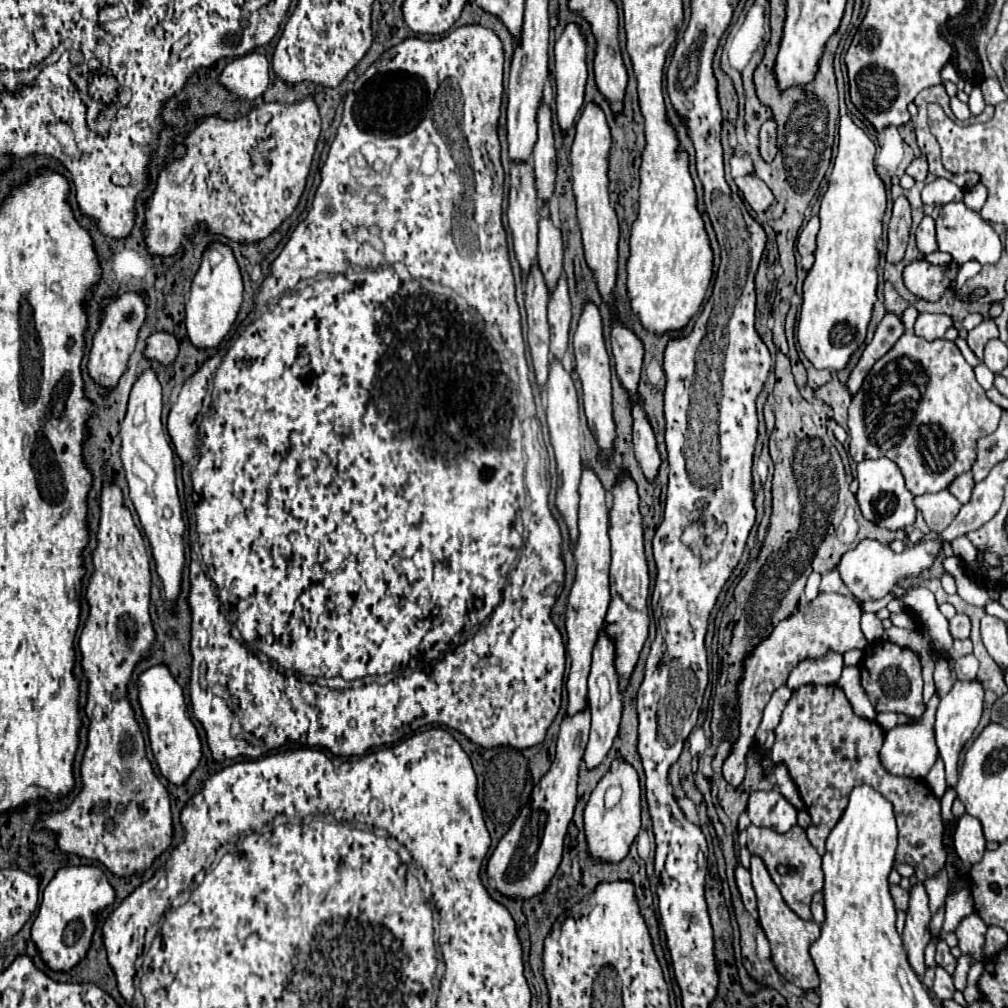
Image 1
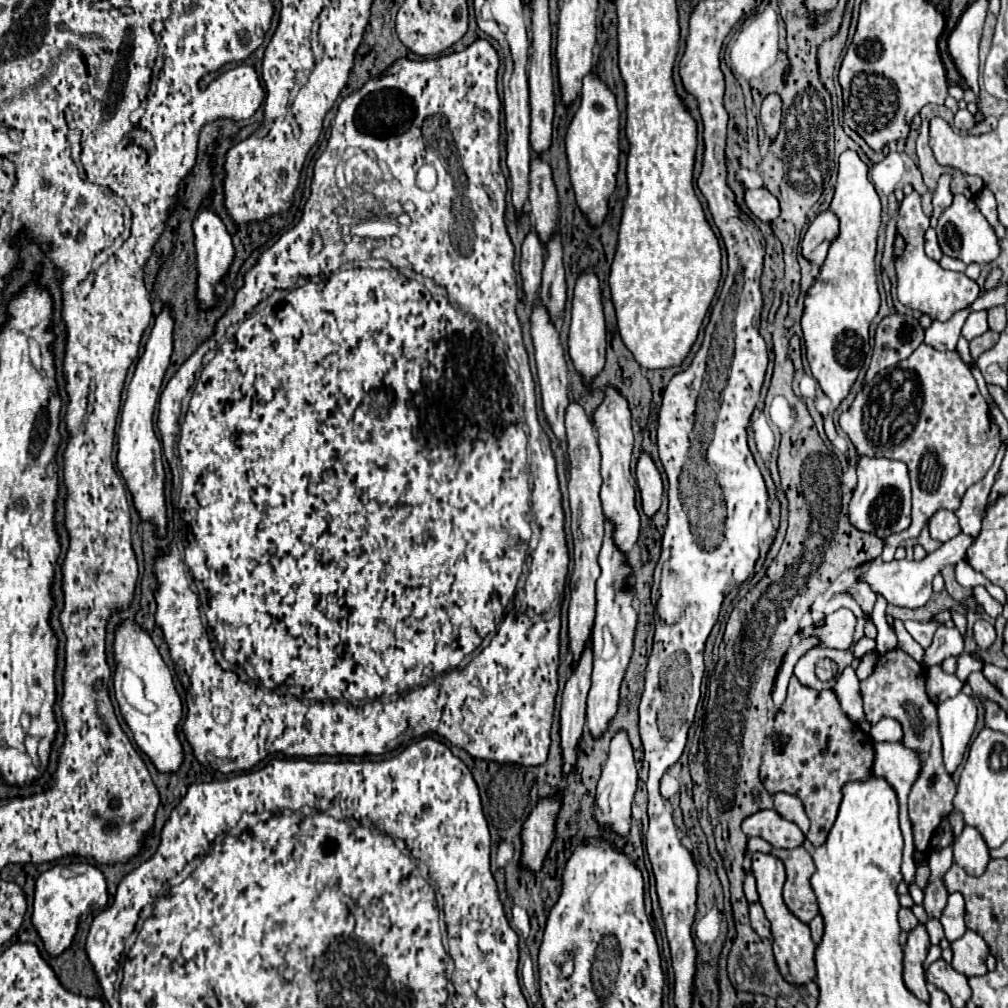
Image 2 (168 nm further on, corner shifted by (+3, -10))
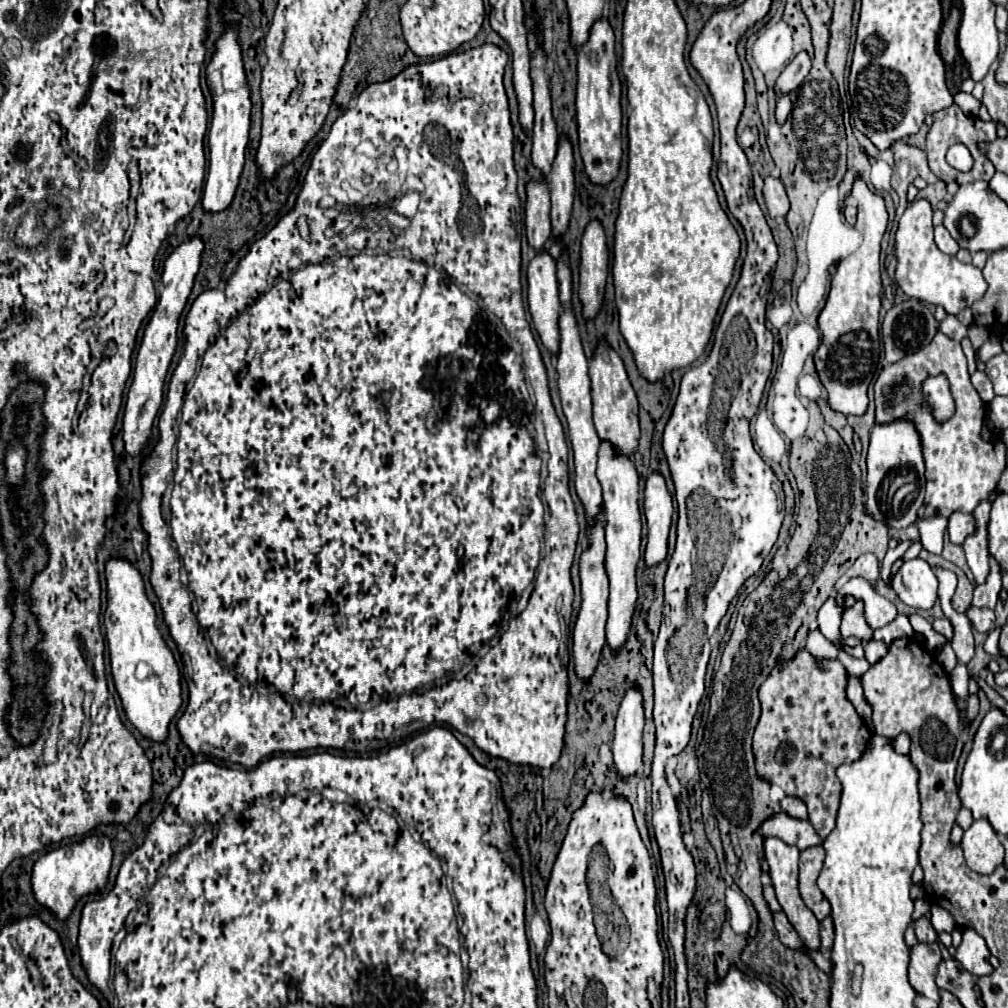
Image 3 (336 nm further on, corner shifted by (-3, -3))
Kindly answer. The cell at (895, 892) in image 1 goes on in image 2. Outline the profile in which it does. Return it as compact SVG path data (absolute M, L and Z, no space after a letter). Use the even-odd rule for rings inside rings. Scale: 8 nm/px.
M900 908L900 912L898 912L898 922L900 922L902 930L906 930L906 932L910 932L910 930L918 924L918 920L916 920L916 916L912 914L910 908Z

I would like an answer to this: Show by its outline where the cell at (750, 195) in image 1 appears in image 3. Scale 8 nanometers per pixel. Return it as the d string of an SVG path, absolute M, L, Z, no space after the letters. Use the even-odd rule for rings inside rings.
M766 177L766 181L764 181L764 199L766 199L768 213L770 213L772 219L784 217L790 209L786 189L784 189L782 181L776 179L776 177Z

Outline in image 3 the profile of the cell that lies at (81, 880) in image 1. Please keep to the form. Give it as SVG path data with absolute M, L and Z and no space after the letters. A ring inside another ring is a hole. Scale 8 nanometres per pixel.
M88 835L80 843L68 843L64 847L44 853L32 869L32 891L40 905L46 905L56 913L58 919L66 919L76 901L82 895L102 891L108 881L108 871L112 863L112 845L104 835Z

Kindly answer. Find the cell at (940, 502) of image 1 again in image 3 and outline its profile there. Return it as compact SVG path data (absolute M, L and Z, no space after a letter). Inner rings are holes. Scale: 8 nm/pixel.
M952 513L952 517L948 519L948 533L950 533L950 541L954 545L962 545L966 541L968 535L974 533L974 517L966 515L966 513Z

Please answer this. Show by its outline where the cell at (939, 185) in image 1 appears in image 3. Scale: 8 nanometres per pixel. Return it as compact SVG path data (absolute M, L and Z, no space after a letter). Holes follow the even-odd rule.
M962 143L950 145L950 149L948 149L948 153L946 153L946 161L948 161L950 167L960 169L960 171L970 171L970 169L972 169L972 163L974 163L968 147L962 145Z

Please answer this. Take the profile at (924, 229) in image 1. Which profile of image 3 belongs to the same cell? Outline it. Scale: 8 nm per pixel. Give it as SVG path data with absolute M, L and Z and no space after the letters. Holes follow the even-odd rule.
M938 225L938 227L934 229L934 239L936 239L938 249L944 251L944 253L948 253L948 255L956 255L958 249L960 249L958 243L952 239L952 235L948 233L948 229L946 229L944 225Z

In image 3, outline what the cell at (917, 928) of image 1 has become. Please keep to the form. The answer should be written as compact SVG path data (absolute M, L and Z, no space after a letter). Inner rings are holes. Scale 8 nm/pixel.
M918 943L910 951L910 967L908 967L910 985L916 989L916 993L928 999L934 999L936 1003L940 1001L940 989L934 977L940 961L942 961L942 955L940 955L938 943L932 943L932 945Z

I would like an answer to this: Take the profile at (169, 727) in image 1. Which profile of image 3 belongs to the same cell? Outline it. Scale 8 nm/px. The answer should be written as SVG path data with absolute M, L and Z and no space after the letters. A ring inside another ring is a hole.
M112 557L106 563L108 605L104 627L112 661L112 677L128 721L154 741L164 741L168 725L182 705L180 671L172 651L156 627L156 611L146 597L140 571L124 557Z

